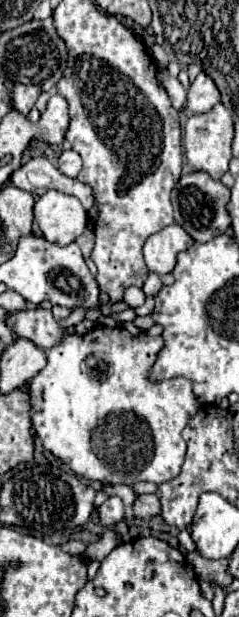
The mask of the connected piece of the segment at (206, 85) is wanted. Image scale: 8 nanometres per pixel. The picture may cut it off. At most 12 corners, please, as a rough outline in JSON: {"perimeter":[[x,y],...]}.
{"perimeter":[[201,72],[187,92],[187,110],[209,112],[219,104],[215,82]]}

